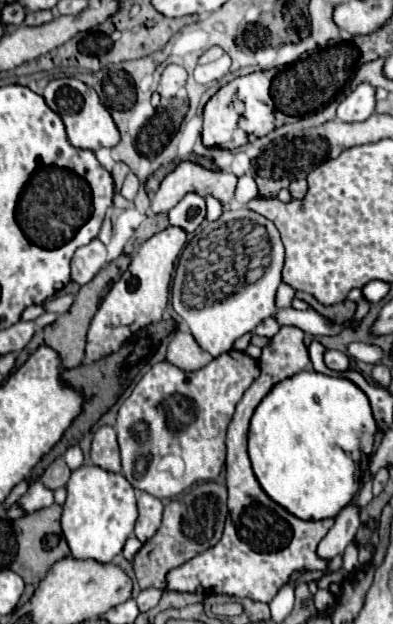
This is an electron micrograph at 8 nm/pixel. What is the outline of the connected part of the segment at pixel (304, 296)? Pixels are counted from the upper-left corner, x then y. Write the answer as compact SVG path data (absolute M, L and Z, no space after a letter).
M296 291L296 297L302 299L302 301L306 301L310 307L314 307L318 313L322 313L326 319L330 319L330 321L334 321L334 323L346 321L346 319L352 317L354 311L356 311L356 303L352 303L352 301L342 301L342 303L336 303L336 305L326 307L326 305L322 305L320 301L316 301L310 293Z

